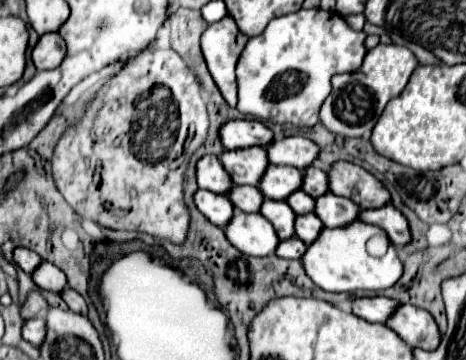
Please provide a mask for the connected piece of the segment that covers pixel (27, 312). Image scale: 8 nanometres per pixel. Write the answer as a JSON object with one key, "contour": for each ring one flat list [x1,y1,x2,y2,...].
{"contour":[[34,290,34,292,28,294,26,302,22,304,20,316,26,320,26,318,32,318,32,316,36,316,38,312,42,312,42,310,46,310,46,308,48,308,48,302,44,300,44,296,42,296,38,290]]}

